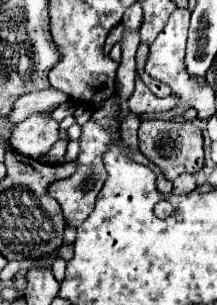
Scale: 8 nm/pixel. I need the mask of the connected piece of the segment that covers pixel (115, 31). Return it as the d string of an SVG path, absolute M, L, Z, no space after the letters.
M119 23L117 26L111 29L108 39L106 39L104 44L104 53L108 55L112 47L122 39L122 33L124 33L123 23Z

